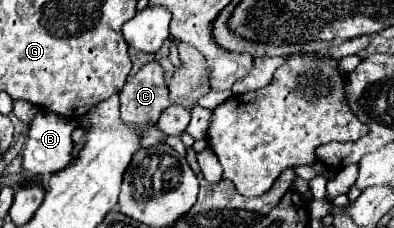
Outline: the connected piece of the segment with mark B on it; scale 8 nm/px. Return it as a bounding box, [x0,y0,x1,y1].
[23,111,77,175]

